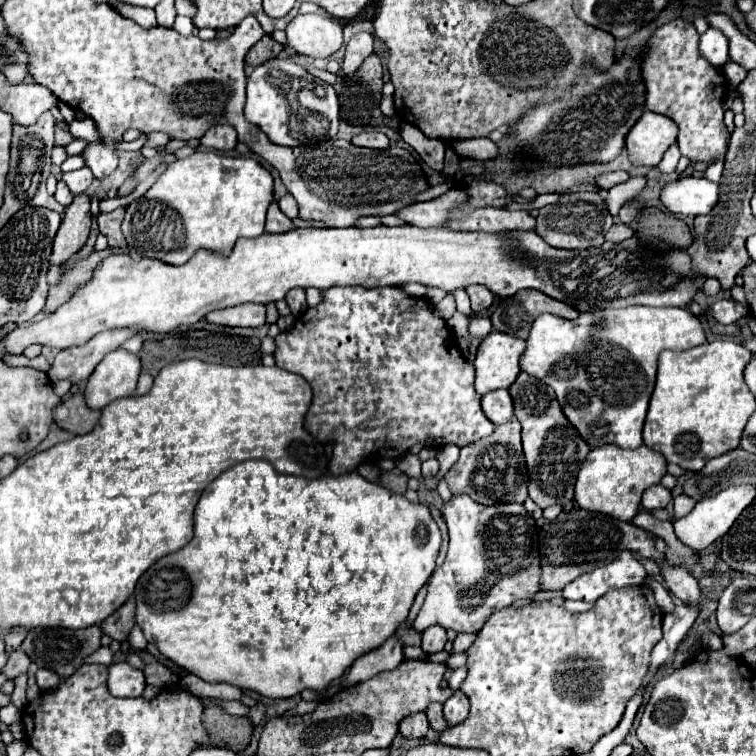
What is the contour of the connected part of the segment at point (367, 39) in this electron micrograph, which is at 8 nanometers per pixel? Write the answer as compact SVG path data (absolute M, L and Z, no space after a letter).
M367 32L355 34L349 40L347 50L345 50L345 58L343 58L343 66L341 66L343 76L351 76L371 52L373 52L373 34L367 34Z

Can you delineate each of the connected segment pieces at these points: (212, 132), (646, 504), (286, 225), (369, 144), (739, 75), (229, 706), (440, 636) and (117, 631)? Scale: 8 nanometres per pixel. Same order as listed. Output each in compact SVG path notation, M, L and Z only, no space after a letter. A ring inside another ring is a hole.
M219 124L209 128L209 132L205 132L205 136L201 138L201 144L213 150L229 152L237 146L237 132L231 124Z
M655 484L655 486L651 486L651 488L647 488L647 490L643 492L641 506L643 506L645 510L665 508L665 506L669 504L669 500L671 500L671 492L669 492L665 486L661 486L661 484Z
M271 202L269 212L267 212L267 226L265 226L265 232L277 234L277 232L287 232L289 228L293 228L291 220L279 210L277 202Z
M369 130L369 132L361 132L351 140L355 146L365 146L365 148L387 148L389 146L389 138L383 132L377 130Z
M727 62L725 66L723 66L723 74L725 74L725 78L731 82L731 84L739 84L743 78L745 78L745 72L747 70L743 70L739 64L735 64L735 62Z
M213 700L213 702L217 702L217 704L221 704L223 706L223 710L225 712L229 712L229 714L235 714L235 716L247 716L249 714L249 706L245 706L243 702L239 702L239 700L235 700L235 702L225 702L225 700Z
M433 626L433 628L427 628L427 630L423 632L423 644L421 644L421 648L423 648L425 654L437 654L437 652L443 650L445 642L447 642L445 628Z
M133 596L101 624L103 632L119 642L127 640L133 626L135 626L135 598Z

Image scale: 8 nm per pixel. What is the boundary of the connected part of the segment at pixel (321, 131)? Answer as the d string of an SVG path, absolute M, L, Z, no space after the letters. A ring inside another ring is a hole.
M273 58L255 66L247 78L245 118L259 126L273 144L309 146L337 134L339 100L331 84L309 74L293 58Z

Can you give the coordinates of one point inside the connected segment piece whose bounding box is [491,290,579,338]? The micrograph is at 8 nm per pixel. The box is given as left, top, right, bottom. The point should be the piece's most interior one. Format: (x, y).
(514, 315)

